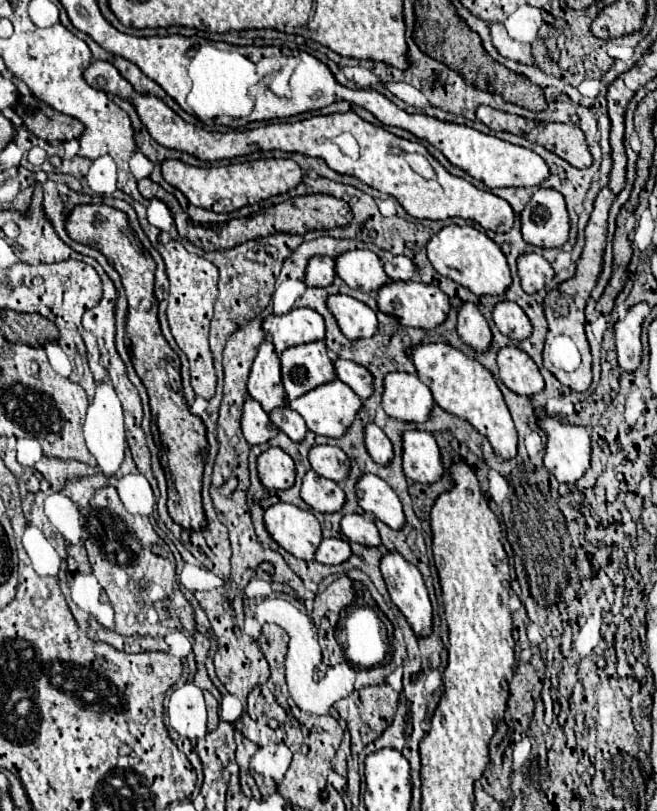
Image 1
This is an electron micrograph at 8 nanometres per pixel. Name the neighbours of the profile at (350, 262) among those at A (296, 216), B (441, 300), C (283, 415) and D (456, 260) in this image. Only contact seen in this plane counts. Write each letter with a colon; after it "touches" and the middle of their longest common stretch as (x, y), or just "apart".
A: apart
B: touches (382, 285)
C: apart
D: apart

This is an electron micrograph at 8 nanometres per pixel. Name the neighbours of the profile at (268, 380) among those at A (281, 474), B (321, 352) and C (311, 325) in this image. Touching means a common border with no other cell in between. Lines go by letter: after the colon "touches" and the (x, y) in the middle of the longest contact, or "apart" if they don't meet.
A: apart
B: touches (282, 380)
C: touches (273, 345)

